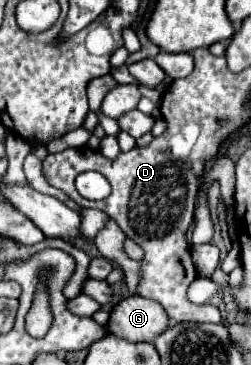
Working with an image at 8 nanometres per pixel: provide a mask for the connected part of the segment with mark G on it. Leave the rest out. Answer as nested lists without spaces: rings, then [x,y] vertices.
[[[142,296],[124,298],[110,314],[110,332],[118,338],[132,342],[152,342],[162,330],[168,328],[166,310]]]

